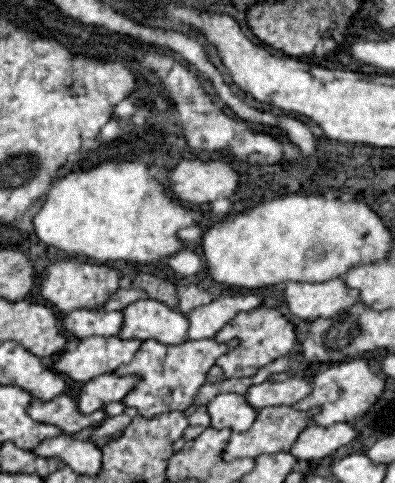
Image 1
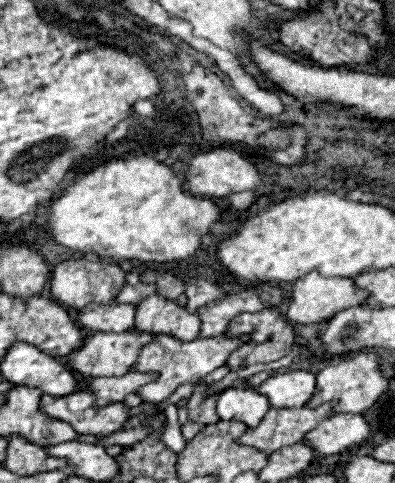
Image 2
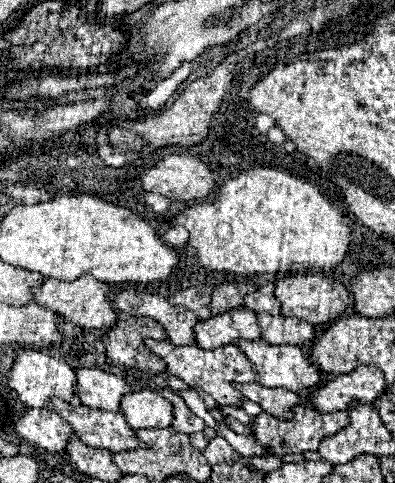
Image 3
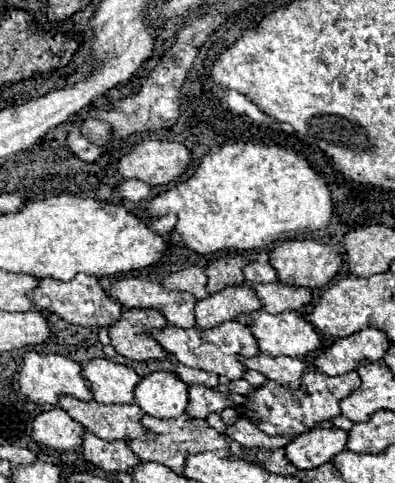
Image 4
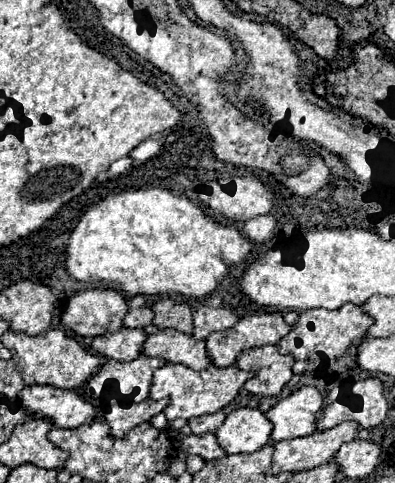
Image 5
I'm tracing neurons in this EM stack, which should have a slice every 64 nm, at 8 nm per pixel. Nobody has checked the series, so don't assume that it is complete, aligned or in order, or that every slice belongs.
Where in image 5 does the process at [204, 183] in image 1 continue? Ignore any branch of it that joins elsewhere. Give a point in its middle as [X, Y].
[240, 198]

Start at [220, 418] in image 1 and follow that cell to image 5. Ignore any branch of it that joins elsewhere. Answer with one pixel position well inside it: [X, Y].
[246, 430]

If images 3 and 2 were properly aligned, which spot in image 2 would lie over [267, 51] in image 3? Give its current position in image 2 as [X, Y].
[152, 37]

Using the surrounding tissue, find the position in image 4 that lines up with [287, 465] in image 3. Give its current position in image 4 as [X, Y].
[310, 434]

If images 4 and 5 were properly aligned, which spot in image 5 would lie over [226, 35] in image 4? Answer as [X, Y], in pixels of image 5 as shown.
[148, 80]

